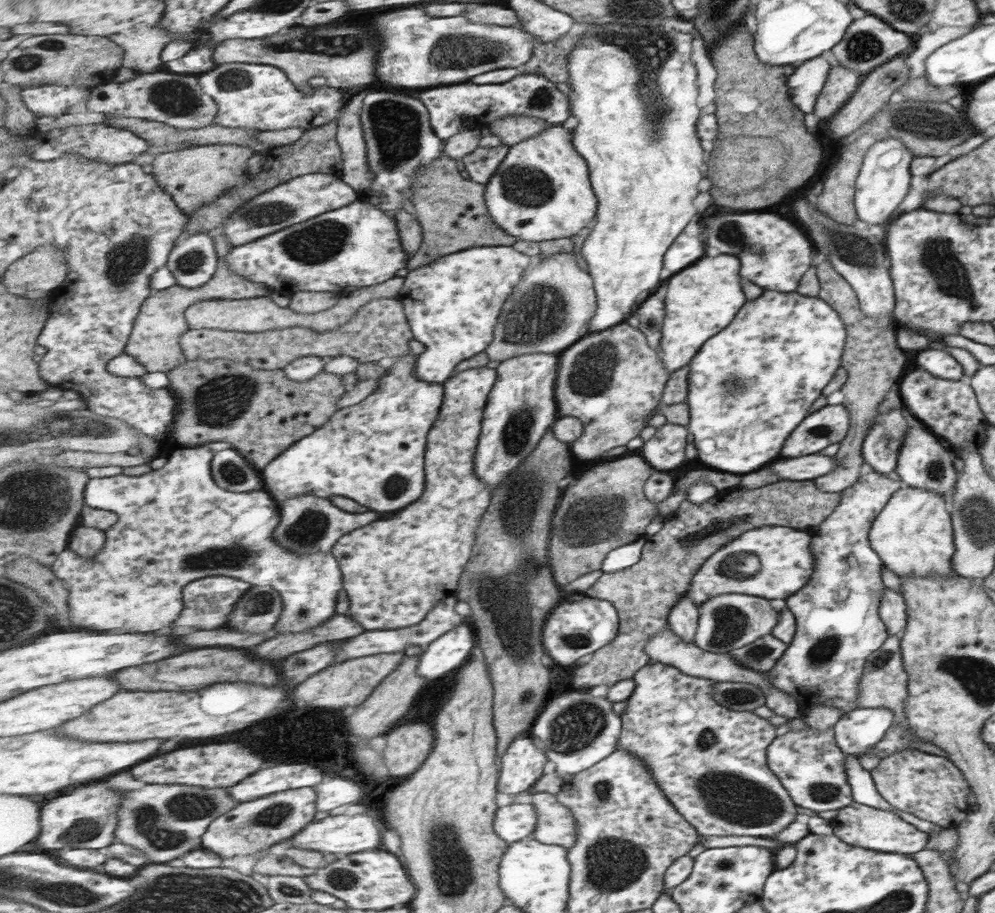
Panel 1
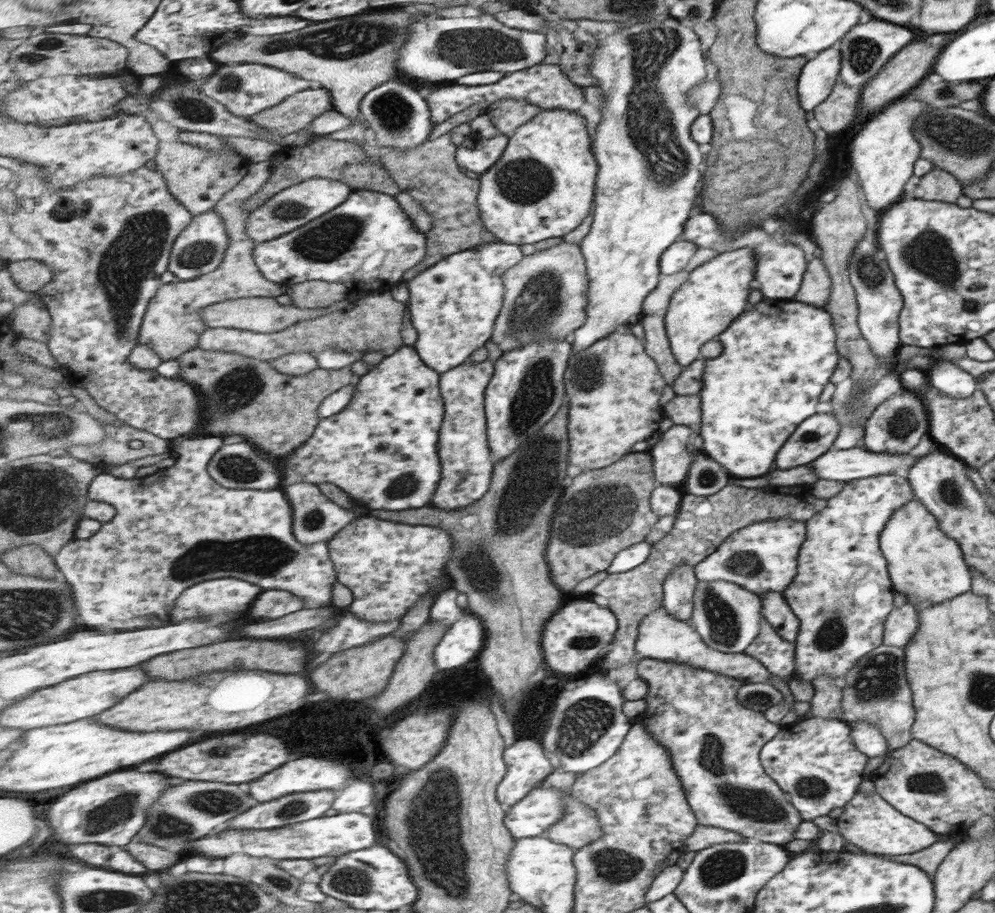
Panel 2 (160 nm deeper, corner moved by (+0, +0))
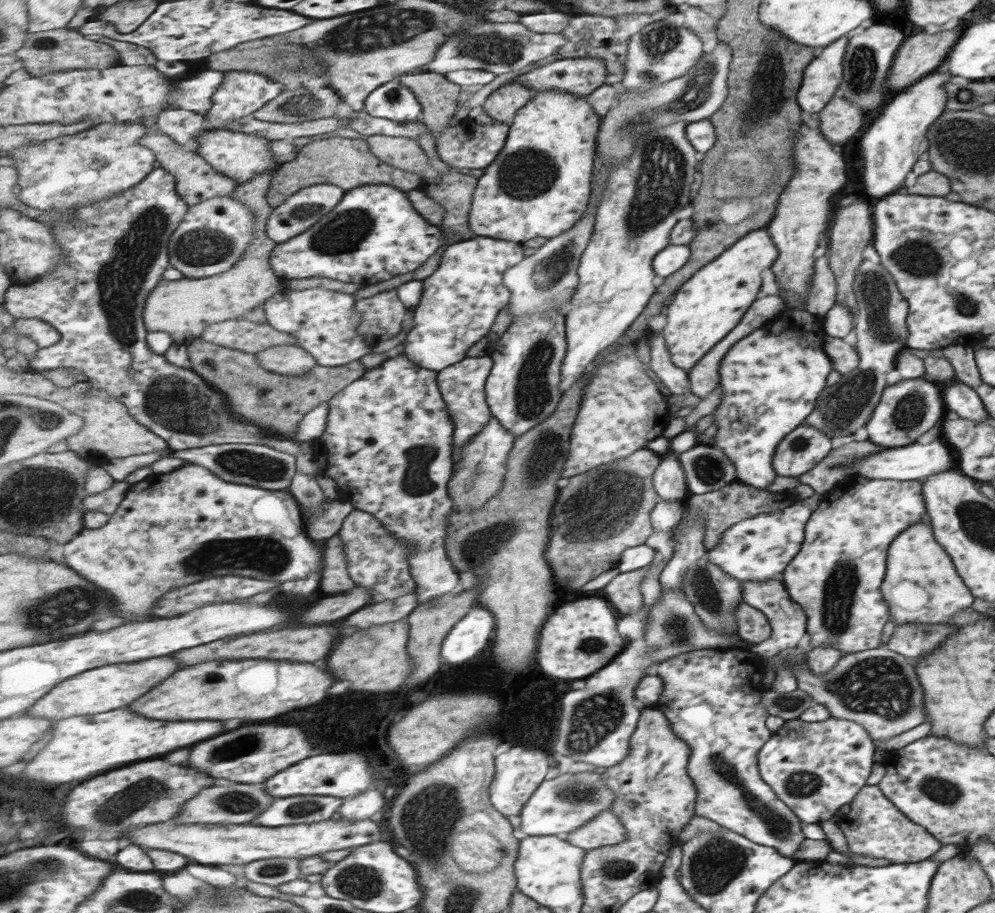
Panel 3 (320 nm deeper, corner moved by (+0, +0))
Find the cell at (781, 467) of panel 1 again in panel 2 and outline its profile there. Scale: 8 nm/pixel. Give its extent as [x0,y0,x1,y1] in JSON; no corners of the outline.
[809,447,920,481]

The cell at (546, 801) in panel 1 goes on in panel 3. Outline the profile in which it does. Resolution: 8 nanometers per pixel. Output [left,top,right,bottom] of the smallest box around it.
[561,810,629,851]

